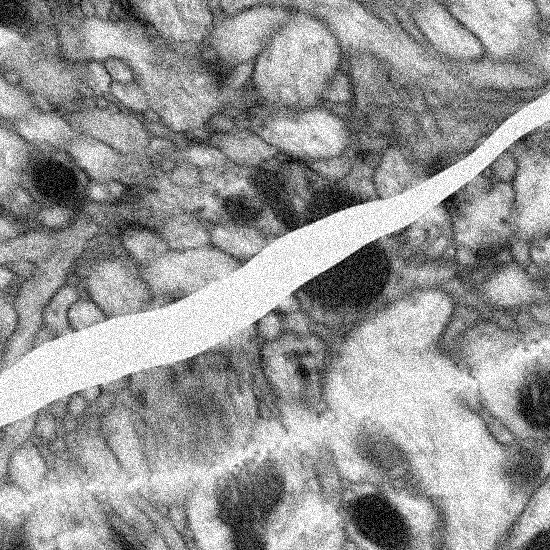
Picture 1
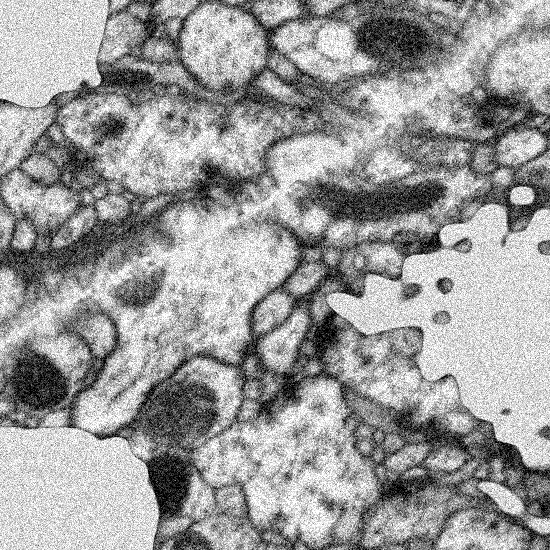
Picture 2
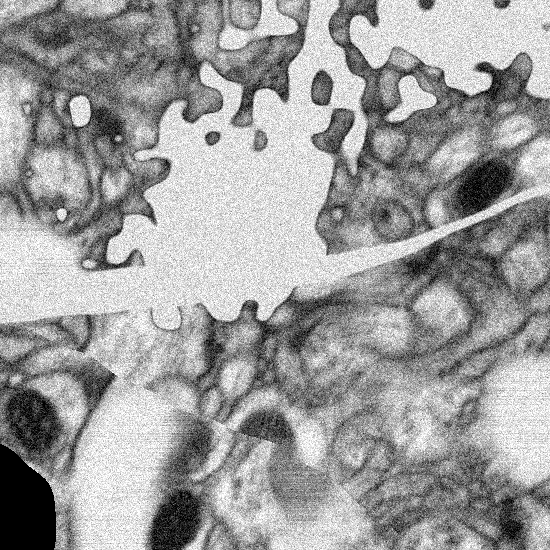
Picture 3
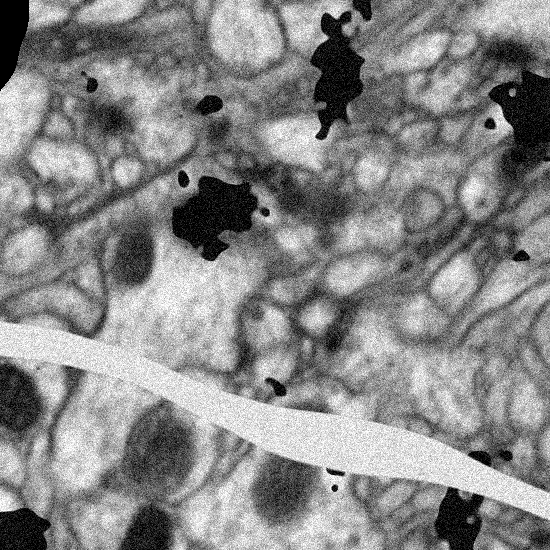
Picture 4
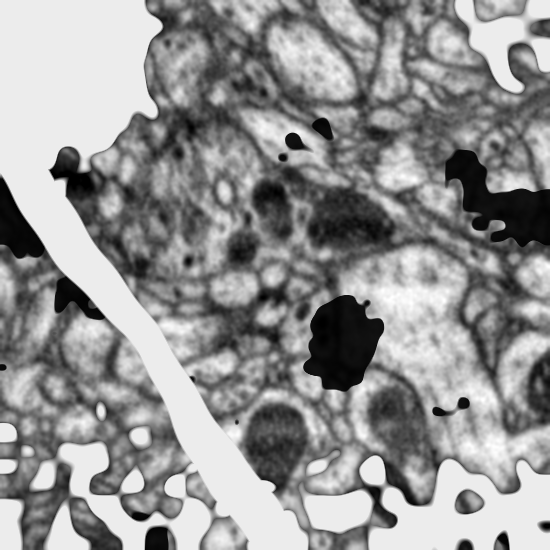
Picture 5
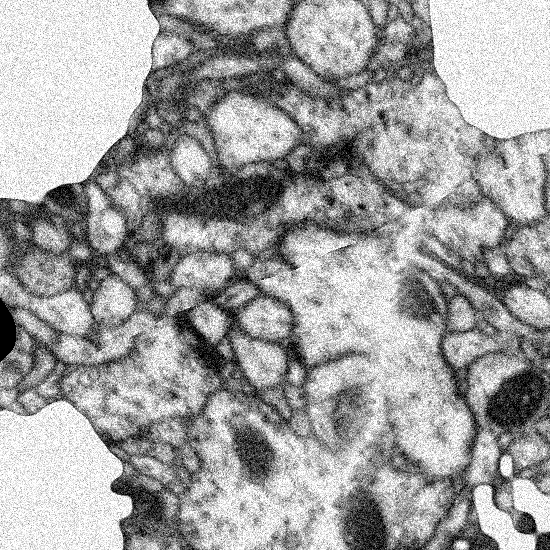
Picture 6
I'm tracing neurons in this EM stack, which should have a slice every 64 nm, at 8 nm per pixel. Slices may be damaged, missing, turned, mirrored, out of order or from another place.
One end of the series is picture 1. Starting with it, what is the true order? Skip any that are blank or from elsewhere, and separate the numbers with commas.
1, 5, 3, 4, 6, 2

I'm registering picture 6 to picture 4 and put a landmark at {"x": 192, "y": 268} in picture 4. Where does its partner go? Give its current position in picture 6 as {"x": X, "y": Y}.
{"x": 343, "y": 275}

